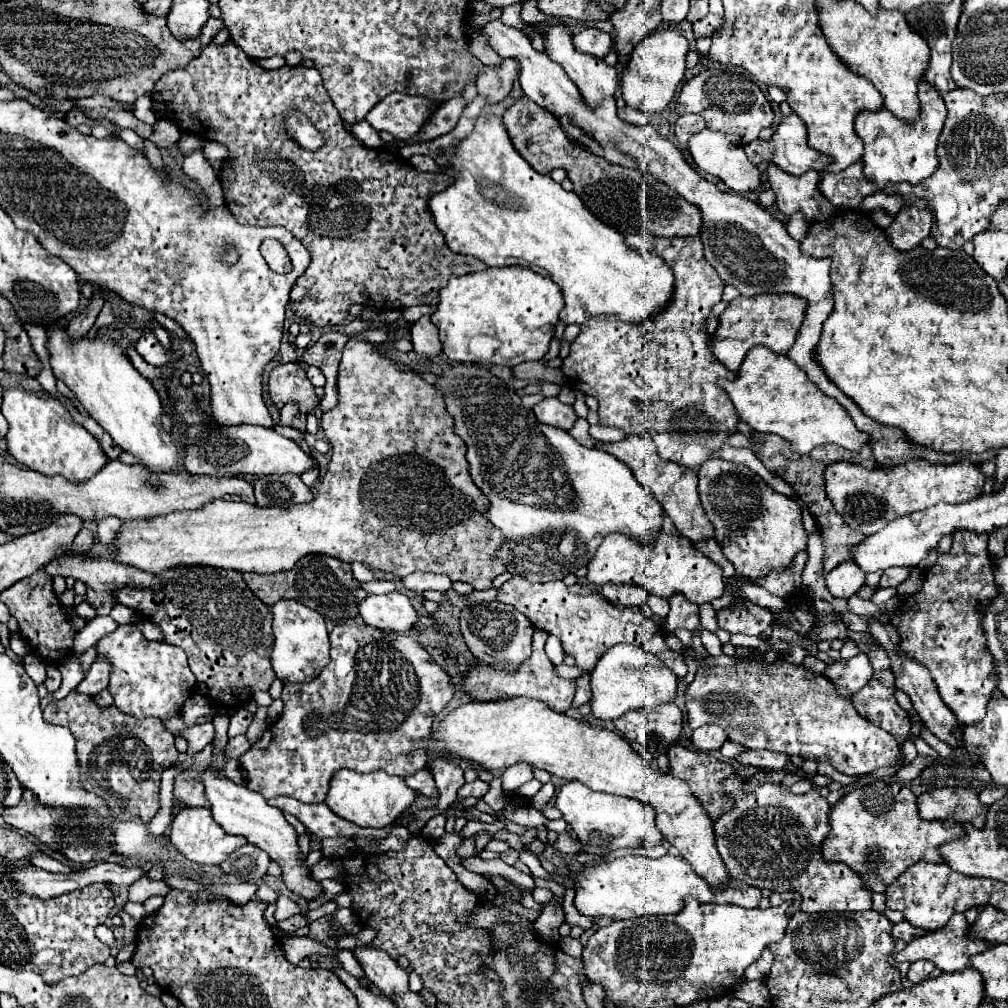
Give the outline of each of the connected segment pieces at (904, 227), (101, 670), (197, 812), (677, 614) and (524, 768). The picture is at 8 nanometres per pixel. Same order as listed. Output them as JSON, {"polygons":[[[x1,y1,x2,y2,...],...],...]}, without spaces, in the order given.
{"polygons":[[[916,199,900,209,894,217,892,225,886,229,890,243,898,251,908,251,910,247,918,247,922,239,930,235,932,229,932,213,926,209,926,201]],[[98,657,92,663,84,681,76,687,76,691,86,695,96,695,108,687,108,677,110,677,110,661,106,661,106,657]],[[202,807,202,809,180,809,176,813,176,817,172,819,170,825,170,843,172,847,182,853,186,859,194,861,194,863,202,863,202,865,220,865,222,861,226,861,226,857,242,847,246,843,244,837,236,837,236,835,228,835,224,829,220,829,220,825,212,819,210,809]],[[682,593,670,597,670,613,666,617,666,628,669,632,674,629,695,631,700,628,699,607,690,603]],[[512,765,510,769,506,769,502,773,502,789,506,793,512,793,514,789,518,789,526,781,530,781,532,773,534,773,534,769,530,769,530,765]]]}

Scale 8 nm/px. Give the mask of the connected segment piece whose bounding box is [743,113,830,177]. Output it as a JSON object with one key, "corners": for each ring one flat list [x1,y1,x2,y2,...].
{"corners":[[796,113,782,119,782,123,776,127,772,139,756,139,744,145,743,148,752,163,760,165,762,161,772,161,782,171,786,171,786,173,790,173,794,177,802,177,806,171,812,171,812,169,822,173,826,169,826,165,830,165,830,157,826,157,826,155,822,155,822,153,808,147,808,143,806,143,806,127,804,127,804,123,800,121,800,117]]}

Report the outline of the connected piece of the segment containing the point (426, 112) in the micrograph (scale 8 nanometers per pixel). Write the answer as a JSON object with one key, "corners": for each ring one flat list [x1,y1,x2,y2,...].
{"corners":[[390,93,368,113,366,121,376,131,388,131,396,139,406,141,422,129,436,105,436,101,430,101,426,97]]}

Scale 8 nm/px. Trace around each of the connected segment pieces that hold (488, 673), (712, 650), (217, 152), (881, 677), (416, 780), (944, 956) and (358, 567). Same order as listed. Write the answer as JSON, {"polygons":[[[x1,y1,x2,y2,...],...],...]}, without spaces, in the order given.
{"polygons":[[[536,629,534,631,534,641,532,641,532,655,530,659,516,671,516,673,506,673,506,671,494,671,488,665,478,663,466,677,462,689,476,701,498,701,498,699,510,699,510,697,532,697,544,701,550,709,564,713,572,705,574,697,574,683,570,679,560,679,554,675,554,665,544,653,544,641,548,639,546,631]],[[702,629,702,631,700,631,700,639,702,639,702,645,706,647,706,651,708,651,710,655,720,655,720,653,722,653,720,639,718,639,718,637,716,637,712,631]],[[206,141,206,145,204,145,204,155,206,155,206,159,210,161,210,165,214,165,216,161,226,159,228,149,226,149,224,145,216,143,216,141]],[[890,669,874,671,870,681,852,697,856,711,870,723,886,729,898,743,910,735,910,717,896,703,894,673]],[[420,771,418,775,410,775,410,777,404,777,404,781,406,781,406,785,410,787,410,789,414,789,416,793,422,793,422,795,426,795,426,797,436,797,438,793,438,789,434,787,434,779,432,779,432,775,430,775,430,771]],[[956,913,948,923,946,923,946,929,938,929,934,933,926,933,922,937,918,937,916,941,910,941,904,951,896,953,894,959,896,961,908,961,908,963,914,963,914,961,920,961,920,959,926,959,930,963,934,963,938,969,942,969,944,973,952,973,952,971,960,971,960,969,966,969,968,963,970,963,970,957,976,955,976,953,982,953,990,943,978,939,970,939,968,937,968,921,964,917,964,913]],[[352,563,352,571,354,571,354,577,358,579,358,581,376,581,378,577,374,577,374,573,368,569,368,567,364,567,362,563]]]}

